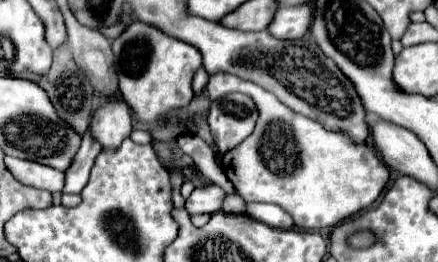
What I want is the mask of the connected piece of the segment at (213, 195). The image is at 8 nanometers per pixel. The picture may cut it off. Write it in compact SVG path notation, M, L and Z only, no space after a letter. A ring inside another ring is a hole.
M208 184L204 188L196 188L188 200L186 200L186 210L190 214L214 214L220 210L224 198L224 190L218 188L216 184Z

